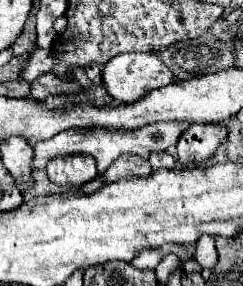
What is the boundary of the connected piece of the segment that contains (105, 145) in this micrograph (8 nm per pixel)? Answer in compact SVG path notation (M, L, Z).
M155 122L139 130L105 130L105 128L73 128L55 134L45 142L35 144L33 170L43 170L49 160L63 154L89 154L97 162L99 176L107 170L107 166L123 154L133 154L141 158L149 158L153 152L173 152L181 134L191 126L191 122Z

